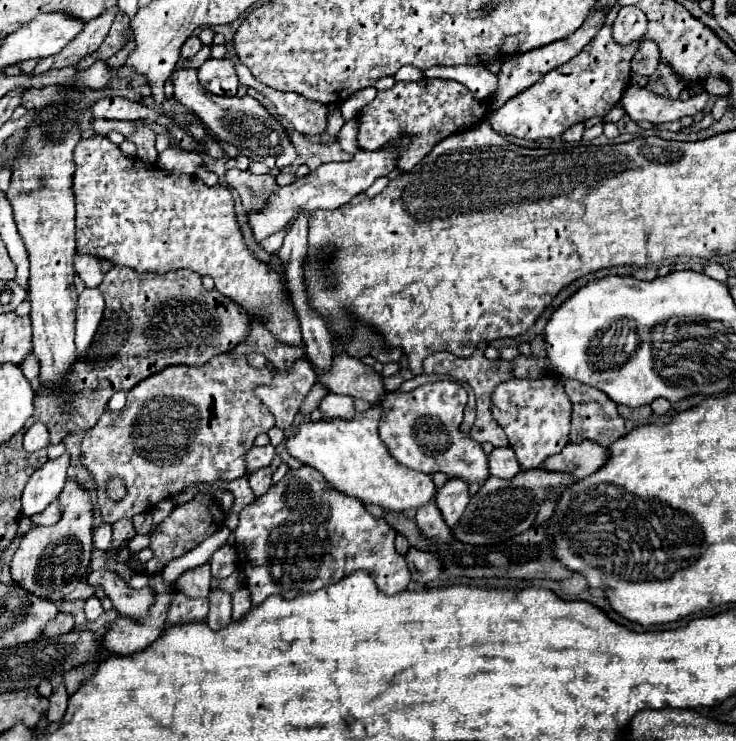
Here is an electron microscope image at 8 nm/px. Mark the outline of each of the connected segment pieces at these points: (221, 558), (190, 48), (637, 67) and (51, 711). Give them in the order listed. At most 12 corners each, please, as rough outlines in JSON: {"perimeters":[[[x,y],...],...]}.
{"perimeters":[[[224,544],[212,558],[212,576],[224,580],[236,570],[238,554]],[[190,36],[180,56],[192,58],[202,48],[198,36]],[[642,40],[632,58],[632,72],[652,76],[660,48]],[[64,682],[52,692],[46,712],[50,722],[60,720],[68,706]]]}

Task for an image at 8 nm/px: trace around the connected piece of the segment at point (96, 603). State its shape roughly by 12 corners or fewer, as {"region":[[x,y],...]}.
{"region":[[90,596],[84,606],[88,620],[96,620],[102,610],[100,600]]}

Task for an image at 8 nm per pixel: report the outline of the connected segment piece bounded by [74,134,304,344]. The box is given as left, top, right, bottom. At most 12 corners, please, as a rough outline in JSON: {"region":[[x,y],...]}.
{"region":[[106,136],[74,148],[76,250],[190,268],[304,344],[226,186]]}

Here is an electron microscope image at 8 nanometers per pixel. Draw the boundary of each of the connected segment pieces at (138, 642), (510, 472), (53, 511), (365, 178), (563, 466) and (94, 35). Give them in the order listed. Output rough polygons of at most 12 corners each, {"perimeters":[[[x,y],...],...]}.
{"perimeters":[[[150,576],[158,600],[146,620],[116,616],[104,648],[134,654],[150,646],[166,622],[174,584]],[[494,448],[488,454],[492,476],[510,480],[520,472],[514,450]],[[54,500],[42,514],[32,516],[34,524],[52,526],[62,516]],[[358,150],[282,186],[248,214],[256,240],[298,212],[336,210],[396,166],[396,152]],[[586,440],[544,460],[548,472],[586,478],[608,450]],[[118,6],[84,24],[58,56],[42,58],[32,74],[76,66],[108,36]]]}

